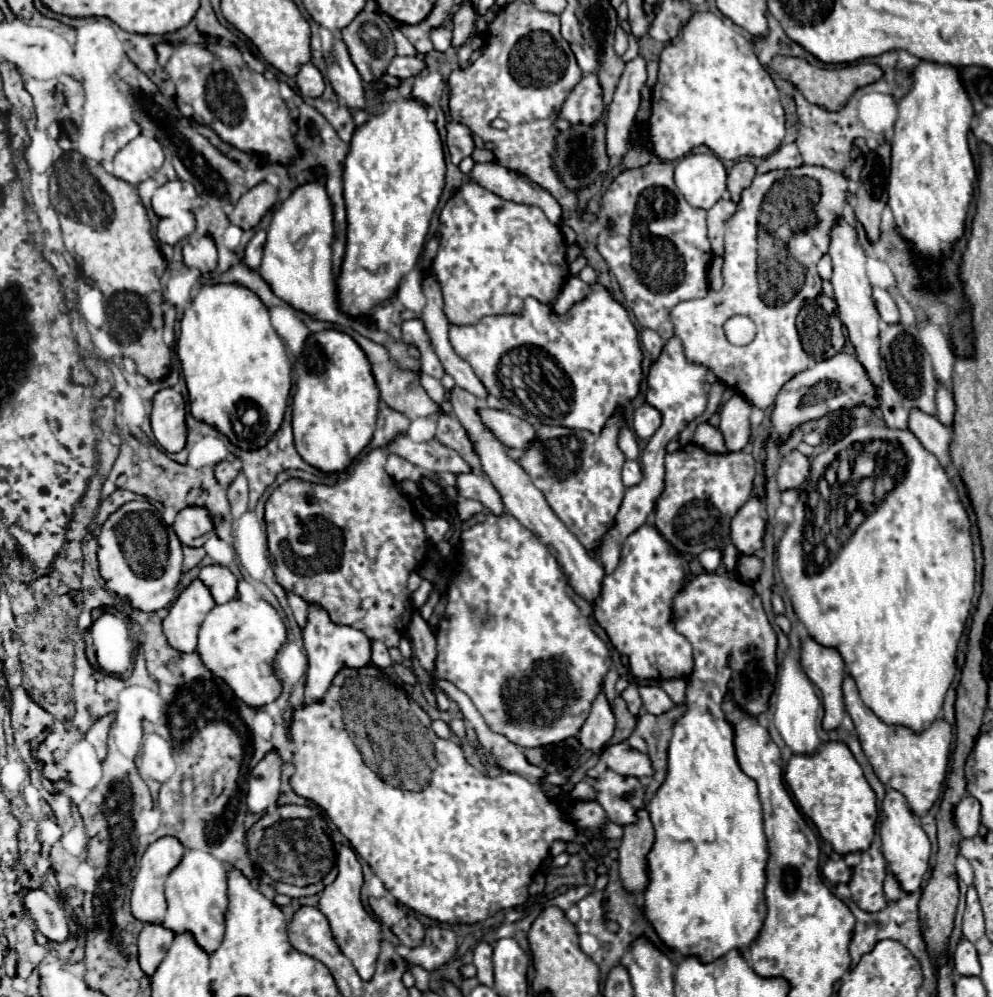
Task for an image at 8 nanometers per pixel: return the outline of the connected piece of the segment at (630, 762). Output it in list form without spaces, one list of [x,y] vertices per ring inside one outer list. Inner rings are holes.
[[[618,743],[618,745],[610,745],[602,751],[600,761],[606,763],[608,769],[626,775],[626,777],[650,777],[652,775],[652,765],[648,755],[628,747],[628,743]]]

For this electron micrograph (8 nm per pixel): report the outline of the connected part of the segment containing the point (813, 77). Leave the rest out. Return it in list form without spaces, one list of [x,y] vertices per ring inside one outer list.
[[[782,55],[774,57],[774,61],[770,61],[770,69],[774,69],[778,75],[782,71],[782,79],[796,85],[810,103],[826,107],[830,111],[842,109],[856,89],[860,89],[864,85],[870,85],[884,75],[882,69],[874,63],[854,63],[854,65],[826,69],[826,67],[814,67],[806,59],[800,59],[800,57],[782,57]]]

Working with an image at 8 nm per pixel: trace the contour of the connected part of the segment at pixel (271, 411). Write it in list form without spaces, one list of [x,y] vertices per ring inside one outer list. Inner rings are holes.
[[[238,283],[202,285],[184,311],[176,353],[180,357],[190,393],[190,413],[196,419],[214,425],[230,439],[232,445],[240,449],[258,449],[272,439],[282,423],[288,405],[288,395],[292,389],[292,367],[282,339],[270,323],[266,305],[252,289]],[[250,413],[254,413],[254,421],[250,421],[248,427],[244,415]]]

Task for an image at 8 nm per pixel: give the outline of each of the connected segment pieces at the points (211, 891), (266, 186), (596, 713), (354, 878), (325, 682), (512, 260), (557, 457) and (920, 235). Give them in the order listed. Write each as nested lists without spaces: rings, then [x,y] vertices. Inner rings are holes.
[[[186,851],[182,861],[172,869],[166,879],[168,911],[164,925],[174,933],[190,931],[198,945],[208,953],[218,949],[224,937],[224,913],[228,907],[226,897],[226,865],[204,851]]]
[[[258,183],[250,191],[246,191],[240,201],[234,205],[234,211],[230,213],[230,223],[238,225],[240,229],[252,229],[260,223],[266,211],[270,211],[276,205],[278,189],[270,183]]]
[[[600,689],[586,723],[580,729],[580,743],[592,751],[600,751],[614,733],[614,713],[606,699],[604,689]]]
[[[340,847],[338,851],[338,877],[332,885],[328,885],[320,893],[320,911],[328,917],[336,943],[340,945],[342,953],[352,961],[362,981],[370,981],[376,969],[376,957],[380,953],[380,923],[366,913],[360,901],[360,887],[362,887],[362,867],[352,847]],[[336,899],[336,901],[334,901]]]
[[[310,603],[308,605],[308,621],[304,625],[304,647],[308,651],[308,673],[306,673],[306,703],[310,701],[320,701],[334,675],[342,667],[364,667],[370,663],[372,657],[372,643],[370,639],[352,627],[346,625],[336,625],[330,621],[330,615],[326,613],[324,607]]]
[[[470,181],[440,213],[440,249],[432,263],[444,295],[444,313],[452,325],[474,325],[486,315],[520,313],[526,297],[554,301],[566,279],[566,241],[542,209],[518,205]]]
[[[612,417],[606,423],[606,429],[600,435],[592,435],[586,431],[576,431],[568,427],[538,427],[536,429],[536,439],[530,443],[530,447],[524,451],[524,455],[518,459],[522,469],[530,475],[532,483],[542,491],[546,497],[550,509],[556,513],[556,517],[578,537],[578,541],[584,545],[590,557],[596,559],[596,551],[602,545],[602,537],[614,527],[616,523],[616,513],[622,505],[626,487],[622,485],[620,473],[624,465],[624,455],[616,445],[618,439],[618,429],[622,425],[622,417]]]
[[[920,61],[914,69],[912,69],[912,87],[900,97],[898,101],[898,119],[896,119],[896,125],[894,125],[894,137],[892,137],[892,169],[890,169],[890,187],[888,187],[888,193],[890,193],[890,199],[888,199],[888,205],[894,213],[894,223],[896,227],[900,229],[900,233],[912,241],[912,245],[916,247],[916,251],[920,255],[926,255],[930,259],[938,259],[940,255],[948,255],[950,253],[950,247],[952,243],[962,237],[964,233],[964,217],[966,217],[966,211],[968,211],[968,205],[970,205],[970,199],[972,199],[972,181],[976,177],[976,169],[974,169],[974,163],[972,163],[972,155],[970,155],[970,149],[968,149],[968,131],[970,131],[970,123],[972,119],[976,117],[974,113],[974,107],[970,103],[970,97],[964,89],[964,83],[962,83],[962,73],[960,69],[952,67],[952,65],[938,65],[938,63],[930,63],[930,61]]]

